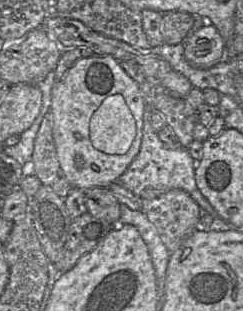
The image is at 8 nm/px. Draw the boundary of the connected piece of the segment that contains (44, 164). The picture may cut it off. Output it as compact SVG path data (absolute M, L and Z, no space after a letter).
M47 112L37 132L32 153L31 172L43 185L65 198L71 188L62 170L53 139L53 115Z

